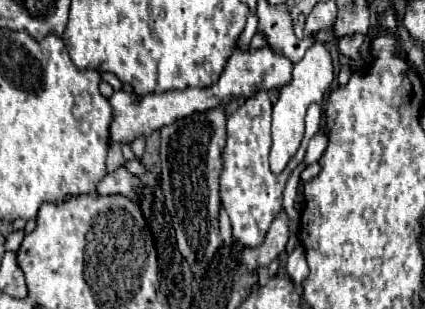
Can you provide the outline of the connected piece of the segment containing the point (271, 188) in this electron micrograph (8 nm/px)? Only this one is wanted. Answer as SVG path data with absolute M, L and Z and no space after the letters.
M265 90L255 92L245 100L229 118L227 118L227 148L223 154L223 172L221 172L221 200L227 210L233 226L233 238L245 248L255 248L265 240L265 234L271 222L283 210L283 188L291 172L301 164L309 140L315 136L321 122L321 108L317 104L309 106L305 114L305 136L297 154L289 160L287 168L279 174L273 174L269 168L269 150L271 150L271 132L269 132L269 114L263 114L263 102L269 102Z

